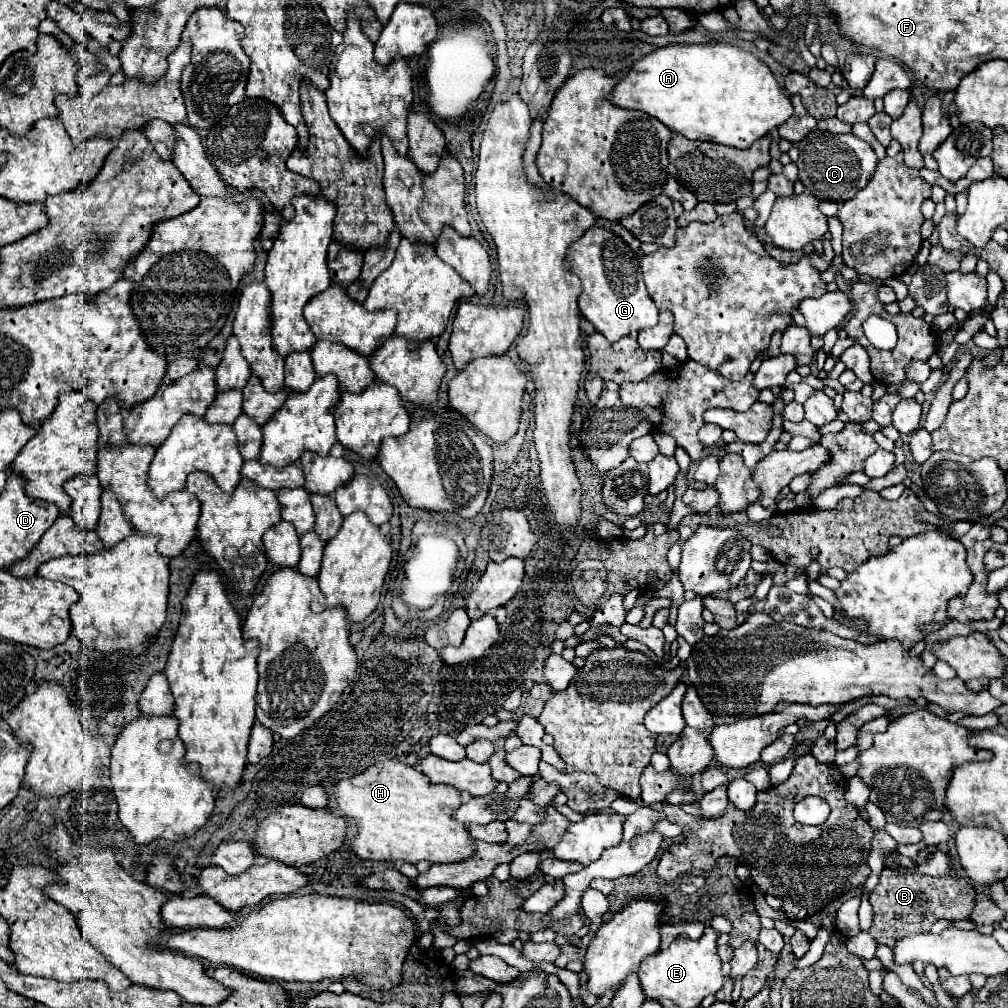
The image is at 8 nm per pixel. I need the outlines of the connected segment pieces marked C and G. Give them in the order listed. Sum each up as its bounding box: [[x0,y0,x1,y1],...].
[[797,131,877,203],[565,225,659,341]]

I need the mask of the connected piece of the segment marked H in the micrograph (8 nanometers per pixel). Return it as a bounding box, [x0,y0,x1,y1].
[335,761,473,863]

